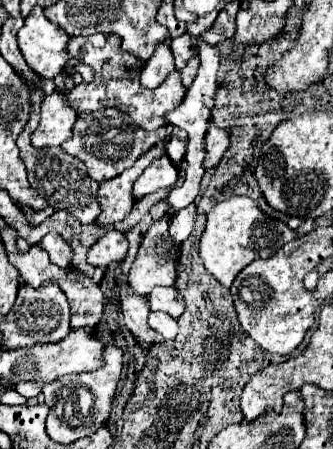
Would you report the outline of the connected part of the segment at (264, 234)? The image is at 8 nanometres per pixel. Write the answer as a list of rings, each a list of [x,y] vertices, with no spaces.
[[[229,197],[217,203],[207,213],[207,227],[199,241],[199,257],[205,269],[225,287],[231,287],[233,279],[255,259],[267,259],[277,253],[285,243],[293,241],[295,233],[281,221],[271,221],[249,197]]]

